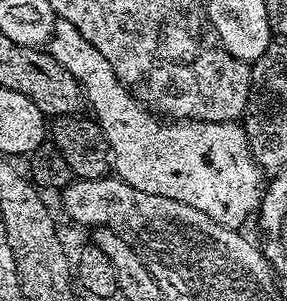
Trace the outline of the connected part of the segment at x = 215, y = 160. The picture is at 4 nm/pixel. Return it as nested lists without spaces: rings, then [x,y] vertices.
[[[58,20],[53,26],[53,38],[47,46],[48,53],[79,82],[91,116],[109,144],[111,169],[116,176],[127,182],[135,191],[147,191],[147,195],[163,195],[167,199],[175,199],[179,203],[187,203],[187,207],[195,207],[203,211],[215,223],[228,229],[240,230],[245,220],[258,212],[263,192],[263,174],[251,155],[249,140],[245,134],[244,124],[237,121],[174,121],[158,119],[150,109],[136,101],[123,87],[123,83],[115,75],[111,63],[71,27],[71,23]]]

